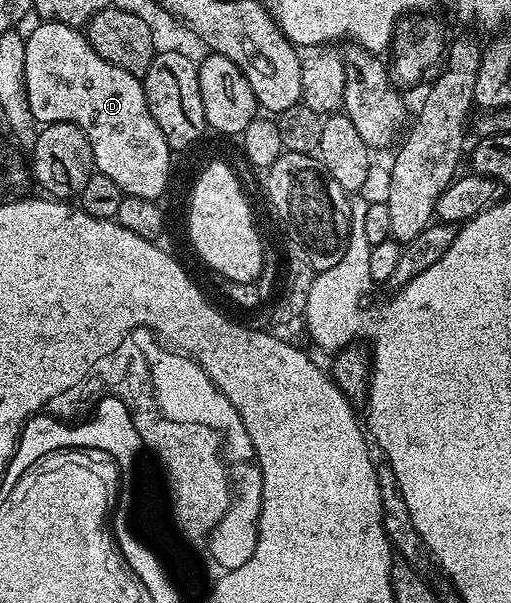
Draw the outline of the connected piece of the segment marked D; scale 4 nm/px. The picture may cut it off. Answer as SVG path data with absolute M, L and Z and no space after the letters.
M46 20L40 21L38 24L40 26L32 28L31 35L29 33L26 35L26 42L24 44L25 88L27 89L29 108L35 117L36 123L72 122L73 124L77 124L77 128L81 128L85 132L85 136L93 148L93 160L95 161L95 169L98 173L109 176L109 180L113 180L113 184L117 184L117 188L121 188L124 195L132 194L133 196L141 196L142 198L152 200L162 199L162 194L167 190L167 181L171 178L171 157L173 157L173 151L171 145L167 142L165 132L161 132L161 128L157 128L157 120L153 120L153 112L149 112L149 104L145 100L142 81L134 78L129 72L125 72L121 68L109 64L101 56L97 56L97 52L88 44L86 33L82 29Z

